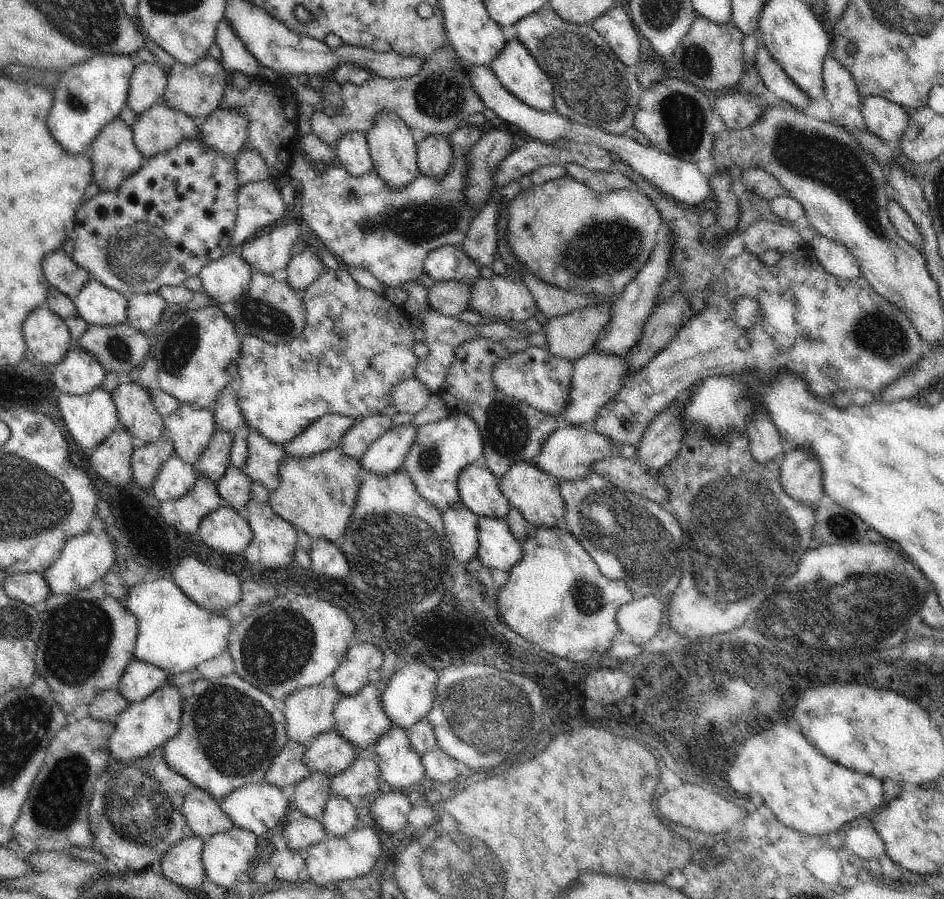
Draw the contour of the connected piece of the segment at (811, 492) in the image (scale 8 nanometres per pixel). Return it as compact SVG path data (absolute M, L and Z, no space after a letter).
M808 448L786 450L781 462L779 482L794 499L818 504L822 498L822 466Z

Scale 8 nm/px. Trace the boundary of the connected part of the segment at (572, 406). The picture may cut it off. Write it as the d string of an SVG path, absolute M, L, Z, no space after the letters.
M592 351L573 363L569 405L562 414L572 425L592 425L600 409L614 398L623 387L623 380L629 376L629 360L625 356Z

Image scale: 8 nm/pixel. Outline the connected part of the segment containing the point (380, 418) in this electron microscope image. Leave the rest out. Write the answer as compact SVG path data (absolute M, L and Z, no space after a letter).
M385 412L362 419L341 438L340 448L345 455L360 459L369 446L384 436L391 426L392 417Z

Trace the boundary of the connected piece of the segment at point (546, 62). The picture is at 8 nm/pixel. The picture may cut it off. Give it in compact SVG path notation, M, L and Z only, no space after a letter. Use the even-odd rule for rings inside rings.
M548 4L542 5L538 12L525 16L515 25L520 42L532 53L540 68L543 68L551 80L553 108L556 114L575 123L594 127L616 136L624 135L633 126L643 92L637 79L637 69L627 67L614 54L606 39L599 32L596 32L590 25L567 23Z

